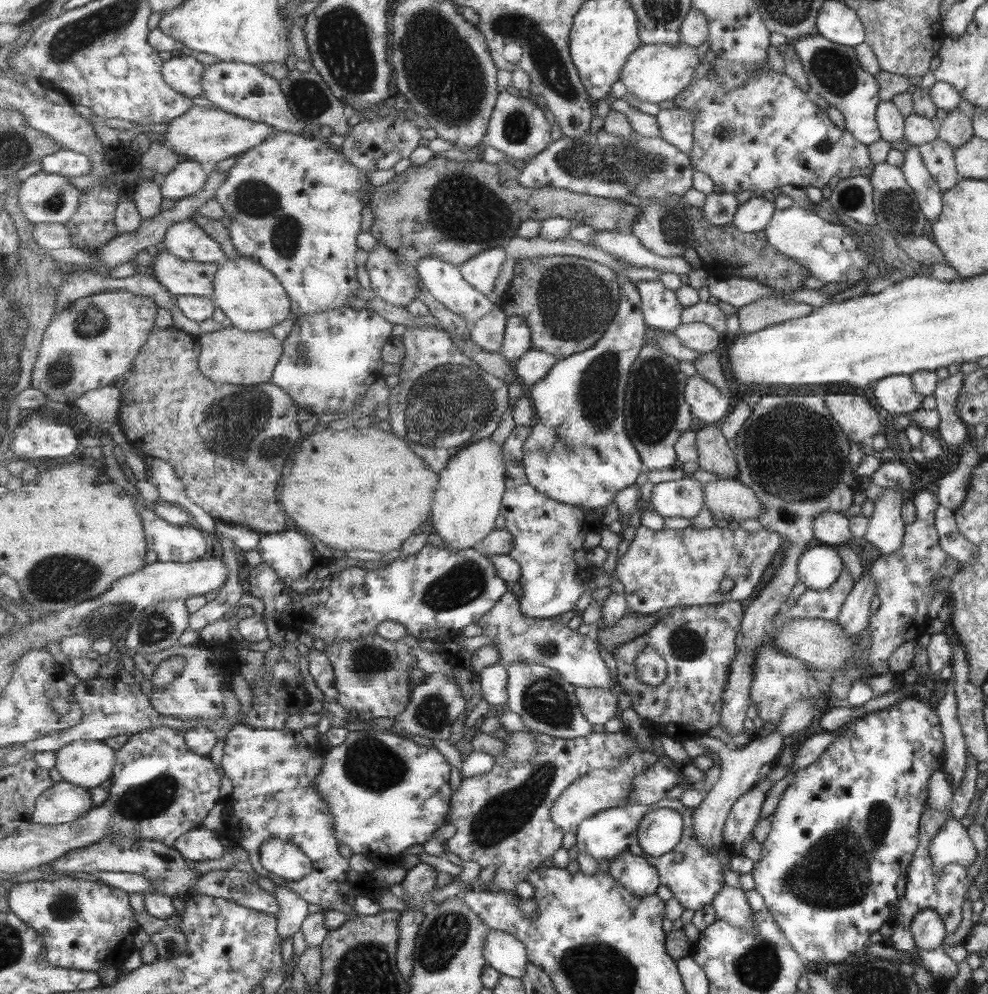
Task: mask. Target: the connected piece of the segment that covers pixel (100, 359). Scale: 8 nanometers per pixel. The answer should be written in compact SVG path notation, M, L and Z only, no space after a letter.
M123 289L106 290L72 302L68 308L55 313L46 330L34 371L33 386L44 392L50 400L71 404L91 390L111 386L119 377L129 372L140 350L147 344L155 326L159 305L150 297Z

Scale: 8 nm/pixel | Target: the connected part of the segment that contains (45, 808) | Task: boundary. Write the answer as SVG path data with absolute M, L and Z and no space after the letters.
M58 778L55 784L37 799L32 822L48 825L65 824L81 818L94 807L90 789Z

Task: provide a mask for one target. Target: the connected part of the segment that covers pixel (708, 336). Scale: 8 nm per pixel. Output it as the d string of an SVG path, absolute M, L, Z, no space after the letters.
M704 322L681 323L675 334L689 348L701 352L710 353L719 346L722 334L717 332L710 324Z

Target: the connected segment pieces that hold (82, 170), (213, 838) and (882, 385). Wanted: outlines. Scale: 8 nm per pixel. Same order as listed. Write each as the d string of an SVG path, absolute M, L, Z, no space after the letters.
M65 148L46 156L41 161L45 172L68 178L90 174L94 169L89 156Z
M204 826L190 830L174 846L187 860L198 862L220 859L225 853L218 831L208 830Z
M909 375L886 376L875 381L873 396L879 408L897 416L915 412L923 396L914 392Z

